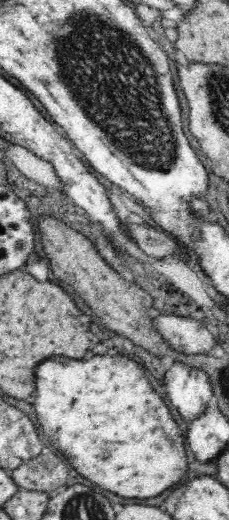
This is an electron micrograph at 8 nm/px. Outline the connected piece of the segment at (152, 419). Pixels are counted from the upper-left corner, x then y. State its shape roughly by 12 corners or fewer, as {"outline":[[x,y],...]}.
{"outline":[[127,356],[45,360],[35,412],[125,498],[187,472],[183,432]]}

